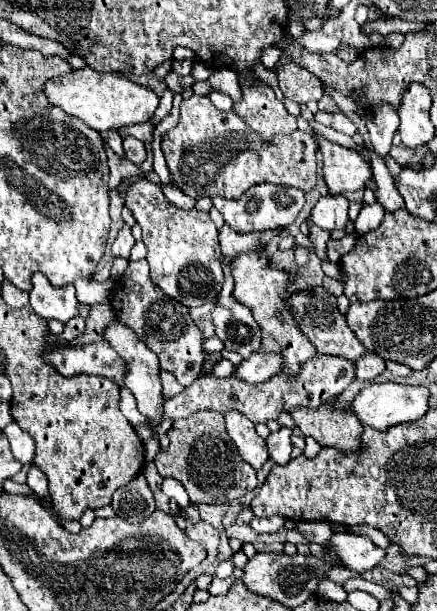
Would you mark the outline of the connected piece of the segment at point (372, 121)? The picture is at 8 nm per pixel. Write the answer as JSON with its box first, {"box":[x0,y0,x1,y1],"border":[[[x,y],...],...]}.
{"box":[367,105,399,159],"border":[[[383,105],[367,115],[367,129],[373,143],[373,151],[385,159],[391,149],[391,139],[399,129],[399,117],[391,105]]]}

